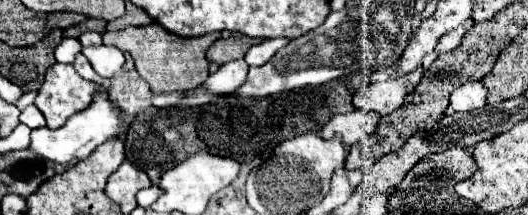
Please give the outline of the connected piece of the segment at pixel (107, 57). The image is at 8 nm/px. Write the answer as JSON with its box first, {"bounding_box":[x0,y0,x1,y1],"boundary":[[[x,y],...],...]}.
{"bounding_box":[83,46,123,78],"boundary":[[[91,46],[91,48],[83,48],[83,54],[87,56],[87,60],[91,62],[93,70],[103,76],[103,78],[111,78],[117,72],[121,72],[123,68],[123,52],[115,46]]]}

